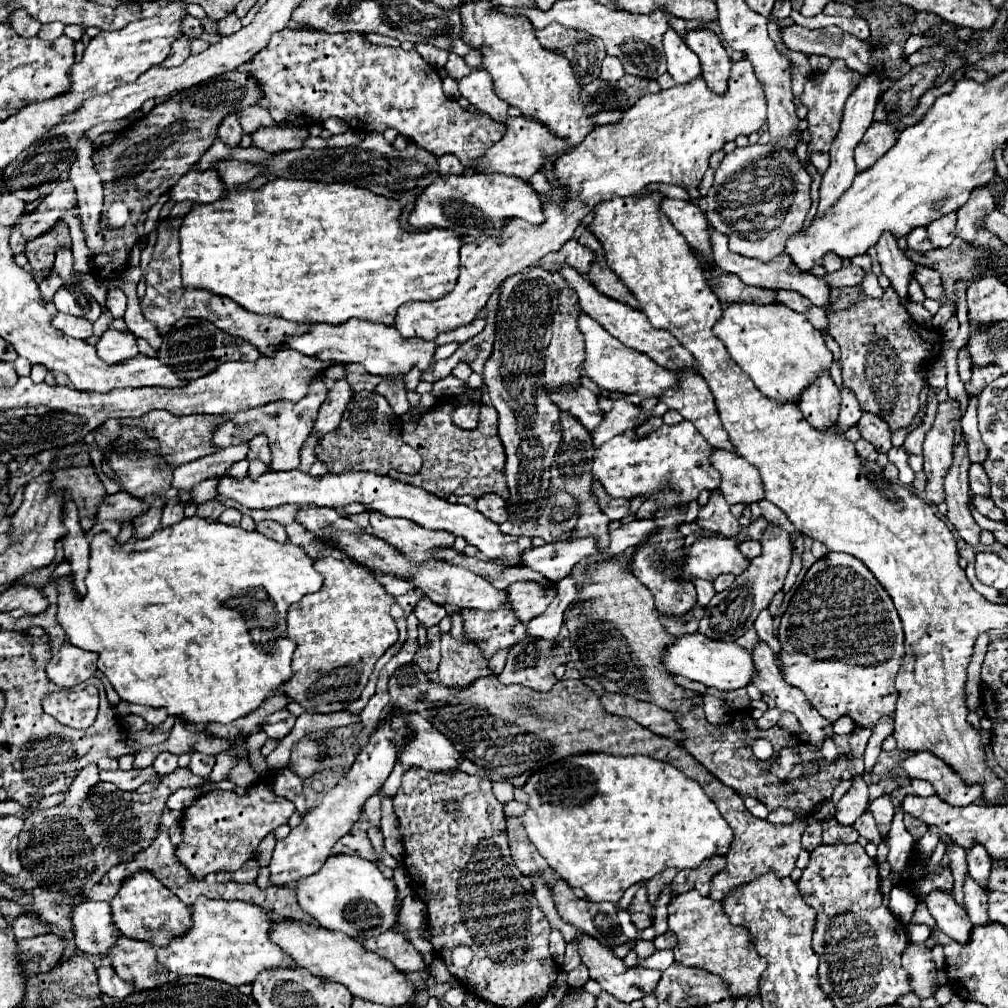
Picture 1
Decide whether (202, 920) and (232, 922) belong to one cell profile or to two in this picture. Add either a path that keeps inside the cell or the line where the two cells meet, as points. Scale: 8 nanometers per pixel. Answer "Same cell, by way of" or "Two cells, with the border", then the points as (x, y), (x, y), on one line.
Same cell, by way of (217, 924)

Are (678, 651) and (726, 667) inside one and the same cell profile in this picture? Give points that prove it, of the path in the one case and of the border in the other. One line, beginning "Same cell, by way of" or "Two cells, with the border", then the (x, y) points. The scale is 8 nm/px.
Same cell, by way of (699, 658)

